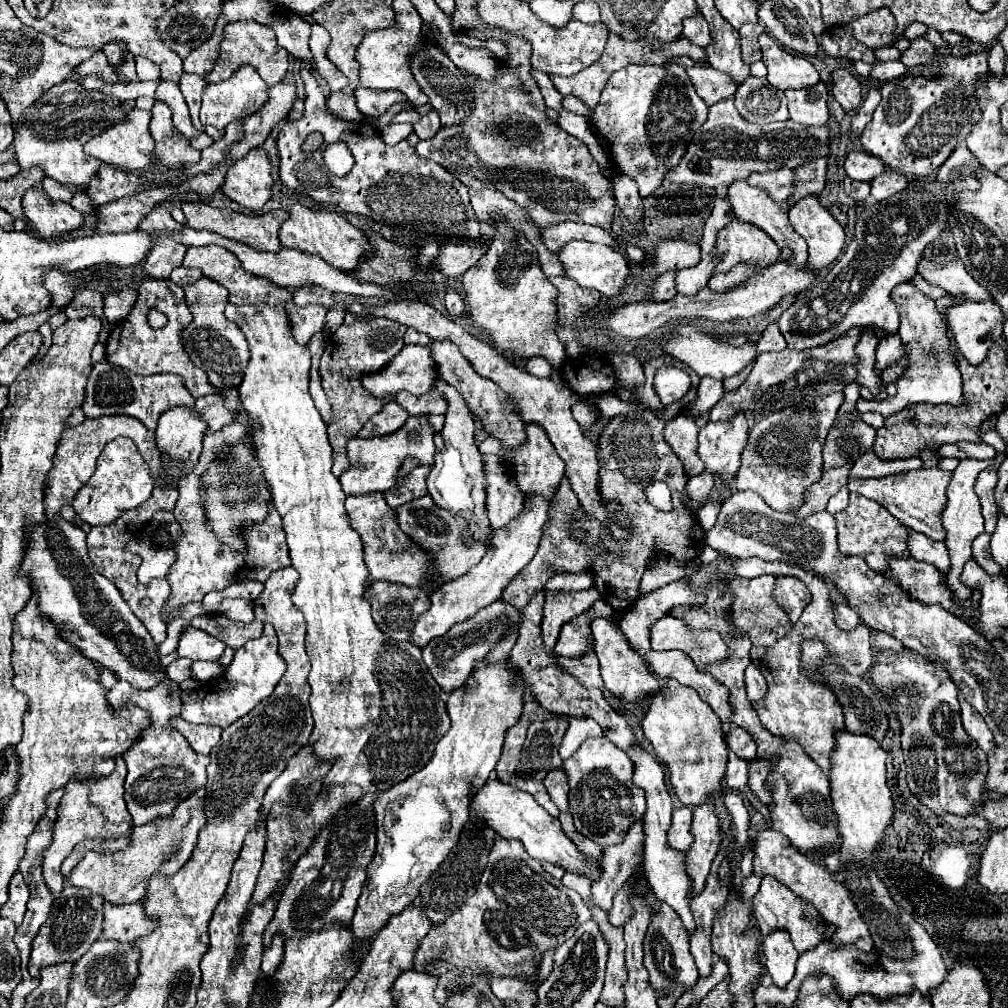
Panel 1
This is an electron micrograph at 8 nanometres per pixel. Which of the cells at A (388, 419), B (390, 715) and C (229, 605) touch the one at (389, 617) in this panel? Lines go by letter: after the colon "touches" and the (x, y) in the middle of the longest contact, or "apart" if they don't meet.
A: apart
B: touches (374, 621)
C: apart

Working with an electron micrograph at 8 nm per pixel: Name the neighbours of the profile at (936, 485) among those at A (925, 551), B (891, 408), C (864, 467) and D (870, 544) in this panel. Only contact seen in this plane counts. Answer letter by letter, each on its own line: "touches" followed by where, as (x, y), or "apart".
A: touches (925, 534)
B: apart
C: touches (885, 476)
D: touches (882, 506)

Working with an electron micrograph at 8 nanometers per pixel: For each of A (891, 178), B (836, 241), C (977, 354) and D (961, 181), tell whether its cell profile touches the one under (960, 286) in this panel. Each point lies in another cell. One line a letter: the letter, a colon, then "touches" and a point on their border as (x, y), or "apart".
A: apart
B: apart
C: touches (978, 301)
D: touches (917, 264)

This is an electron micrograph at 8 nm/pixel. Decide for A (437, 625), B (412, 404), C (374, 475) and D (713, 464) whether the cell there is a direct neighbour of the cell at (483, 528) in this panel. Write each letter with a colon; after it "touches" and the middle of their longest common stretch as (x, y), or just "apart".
A: touches (491, 537)
B: touches (444, 398)
C: touches (433, 457)
D: apart

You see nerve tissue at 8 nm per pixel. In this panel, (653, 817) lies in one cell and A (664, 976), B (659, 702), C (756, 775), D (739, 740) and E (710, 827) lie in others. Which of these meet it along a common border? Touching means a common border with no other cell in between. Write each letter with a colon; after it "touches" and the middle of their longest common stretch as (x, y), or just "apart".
A: touches (678, 916)
B: touches (659, 758)
C: apart
D: apart
E: touches (687, 874)

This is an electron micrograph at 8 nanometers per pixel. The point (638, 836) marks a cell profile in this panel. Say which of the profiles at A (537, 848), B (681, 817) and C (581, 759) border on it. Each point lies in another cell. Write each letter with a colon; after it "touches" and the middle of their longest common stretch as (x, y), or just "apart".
A: touches (601, 871)
B: apart
C: touches (625, 836)

